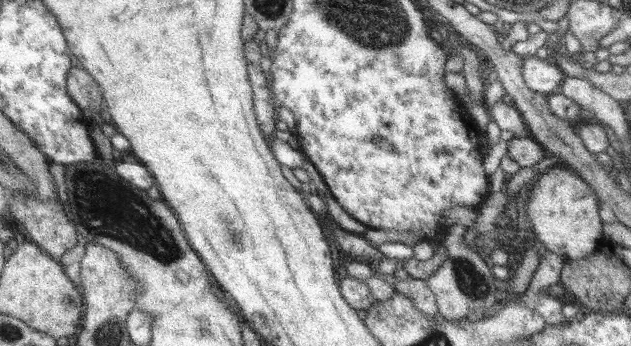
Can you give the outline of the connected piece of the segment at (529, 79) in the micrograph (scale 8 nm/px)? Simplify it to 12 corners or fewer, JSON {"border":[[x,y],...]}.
{"border":[[550,59],[523,60],[532,91],[555,93],[565,76]]}

